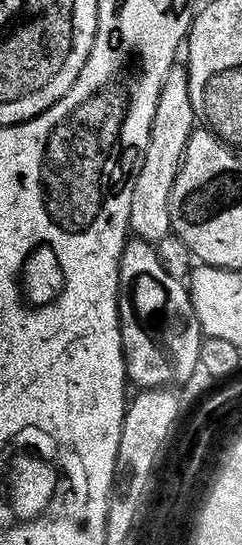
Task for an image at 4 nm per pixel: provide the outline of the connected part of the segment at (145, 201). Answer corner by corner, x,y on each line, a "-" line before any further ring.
174,82
161,94
161,104
157,110
157,120
151,133
149,148
133,180
133,200
129,226
134,236
138,235
145,243
161,243
171,235
169,198
177,180
177,172
189,144
189,137
195,130
193,124
194,100
189,98
188,82

